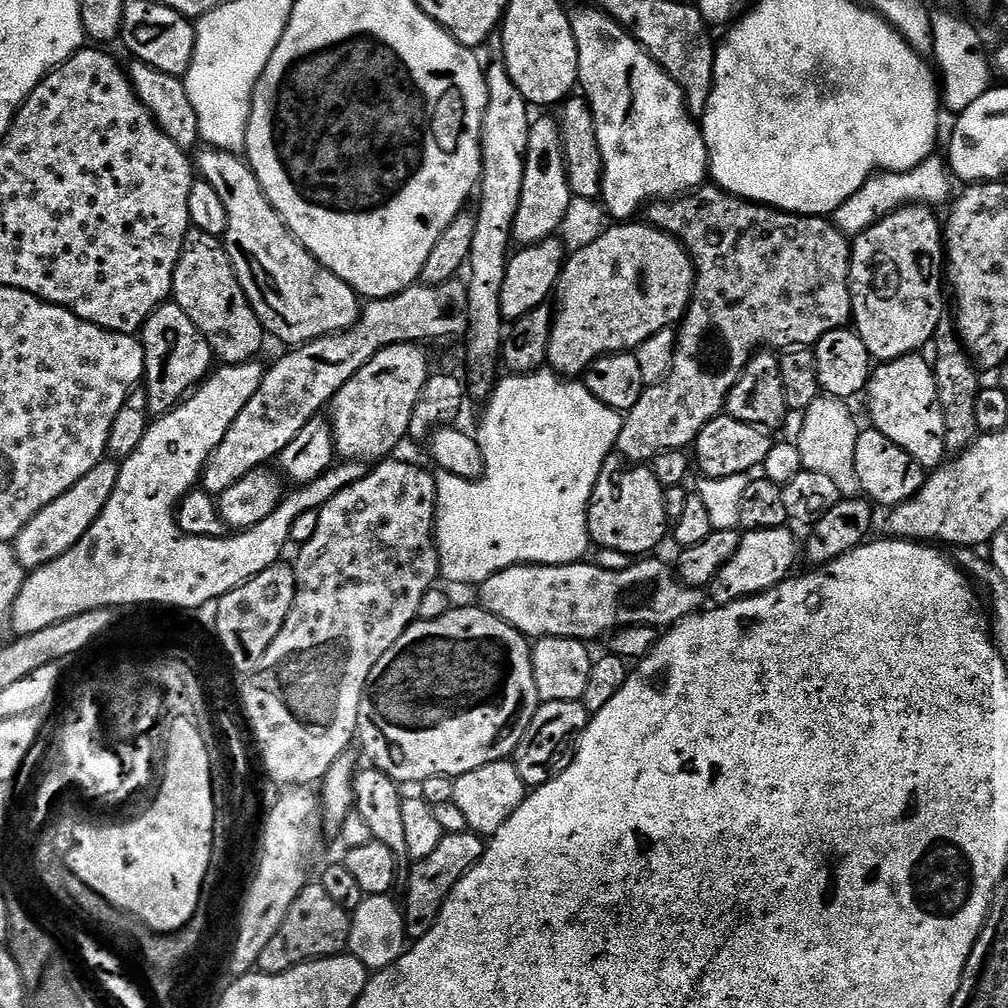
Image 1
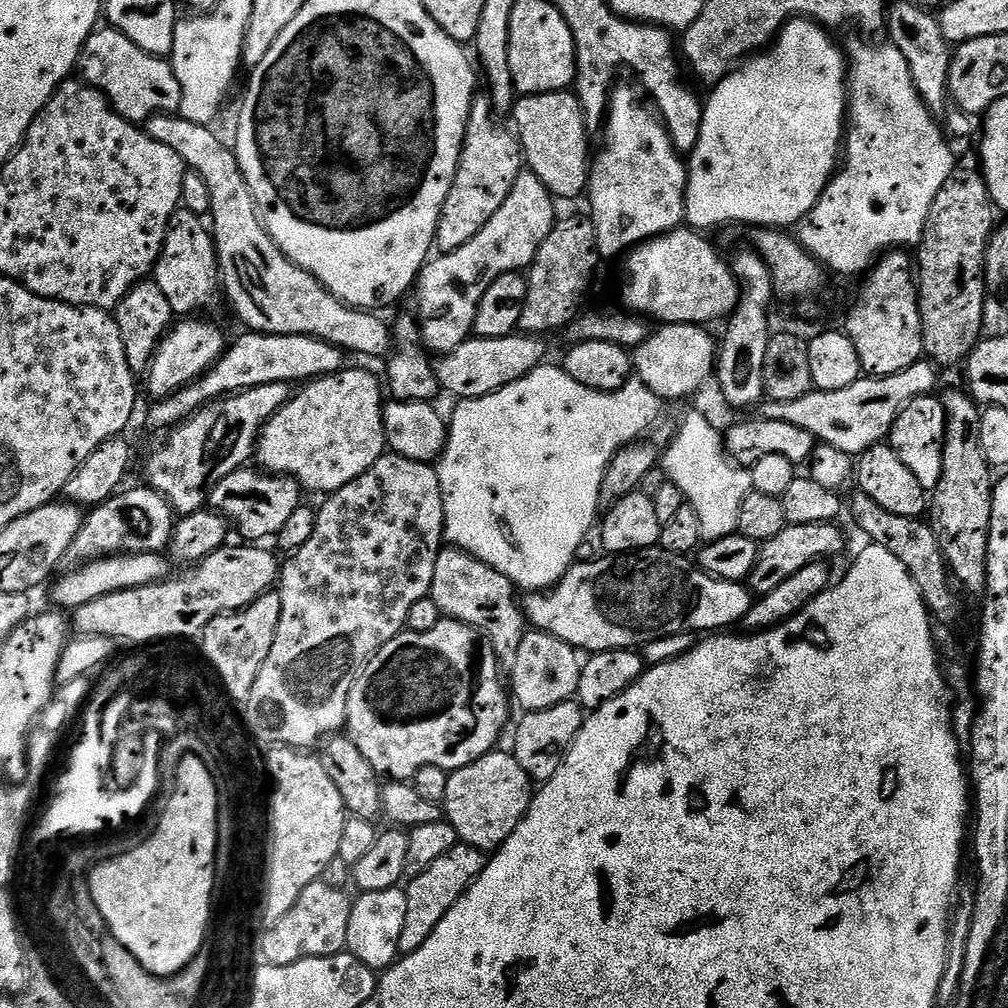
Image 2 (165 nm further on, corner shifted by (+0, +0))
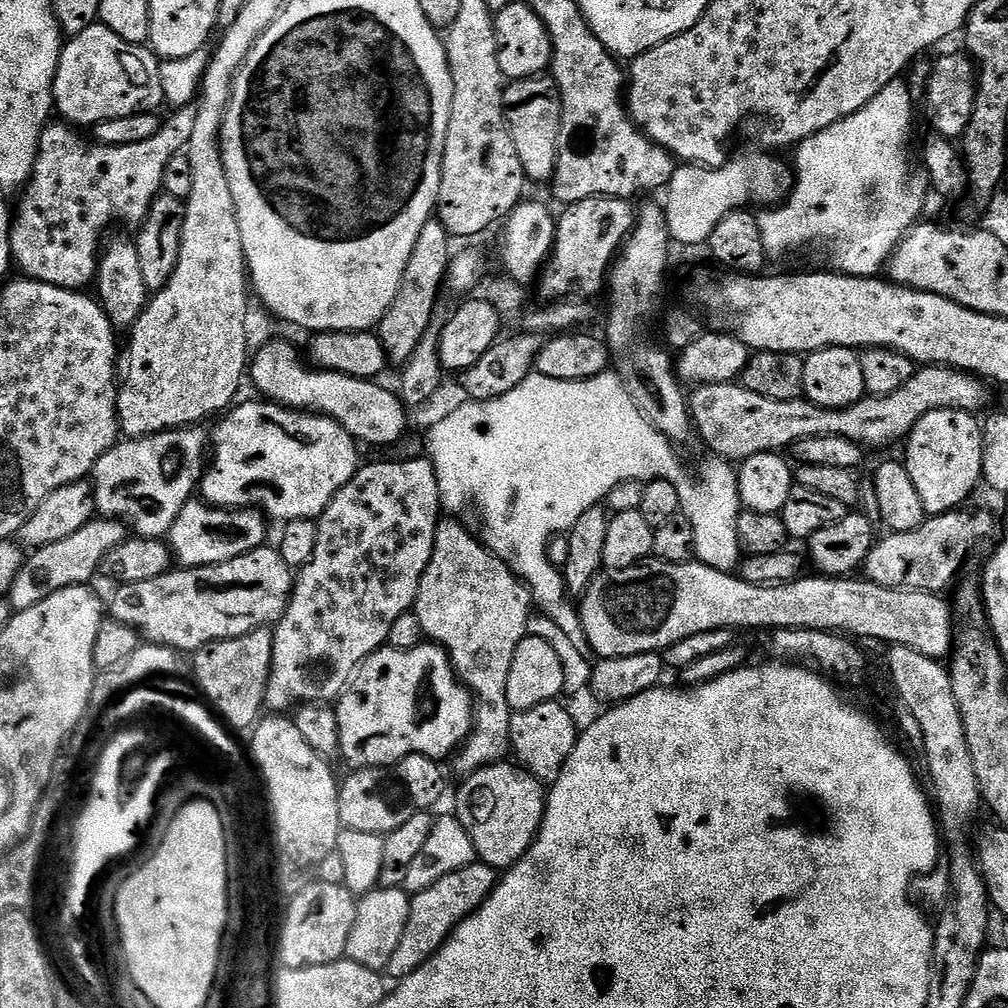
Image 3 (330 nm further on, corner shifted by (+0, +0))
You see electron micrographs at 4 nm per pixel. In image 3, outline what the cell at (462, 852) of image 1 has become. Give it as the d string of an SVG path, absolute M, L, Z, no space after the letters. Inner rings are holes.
M475 863L456 870L454 874L446 874L446 878L434 882L426 890L415 893L410 902L410 918L406 918L406 930L402 934L402 942L398 942L398 950L390 957L386 969L393 981L399 982L414 974L418 966L422 966L451 936L467 916L477 912L486 902L489 894L496 889L498 883L497 869L489 864Z

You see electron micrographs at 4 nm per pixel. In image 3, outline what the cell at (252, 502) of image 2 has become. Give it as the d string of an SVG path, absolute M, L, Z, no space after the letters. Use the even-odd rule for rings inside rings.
M193 498L182 506L182 514L174 518L166 543L180 568L214 566L261 547L267 541L267 523L264 513L255 508L214 508L203 499Z

